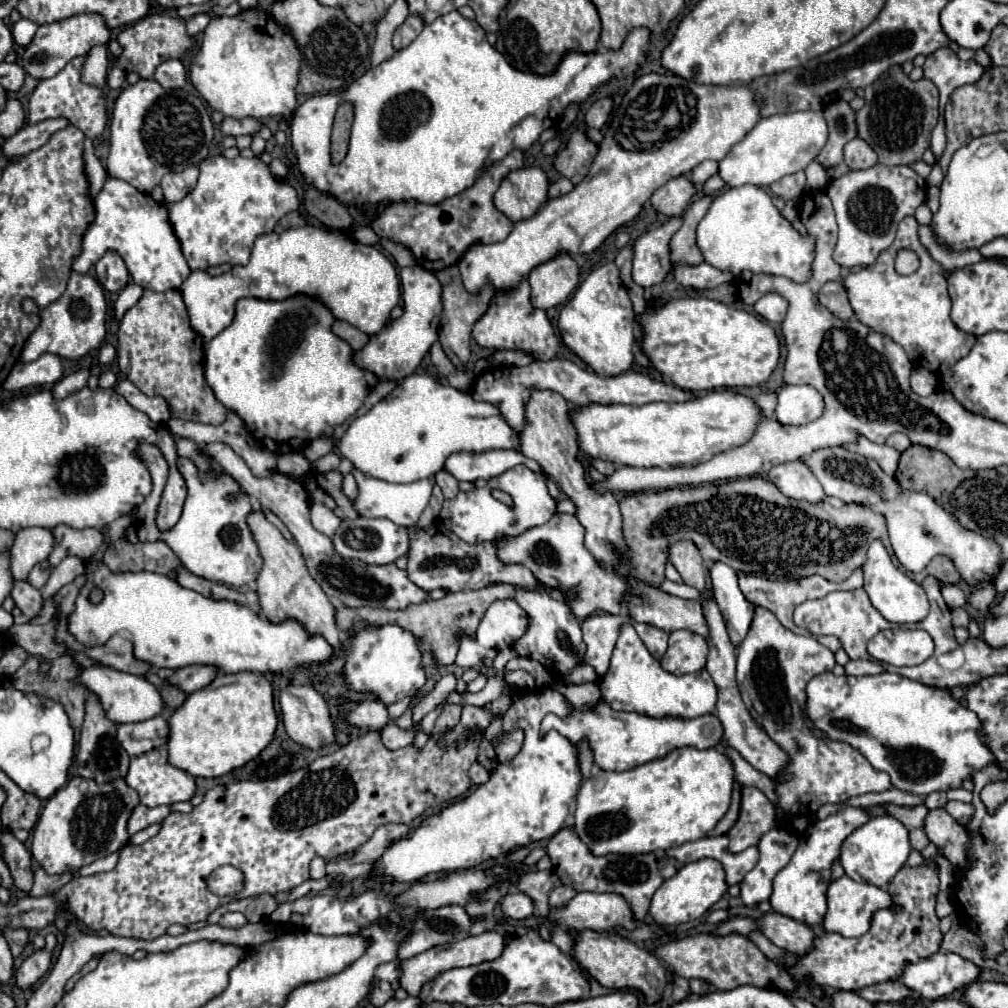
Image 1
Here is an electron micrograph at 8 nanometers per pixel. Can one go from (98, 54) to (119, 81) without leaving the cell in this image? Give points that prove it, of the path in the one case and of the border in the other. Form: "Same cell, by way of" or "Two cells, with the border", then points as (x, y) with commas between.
Two cells, with the border (106, 86), (107, 73), (109, 72), (110, 64), (112, 64), (113, 61)

